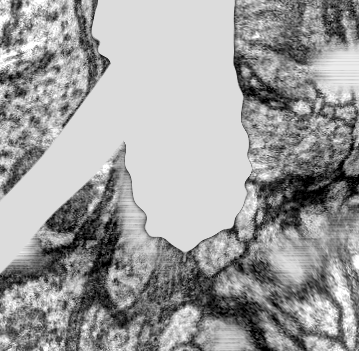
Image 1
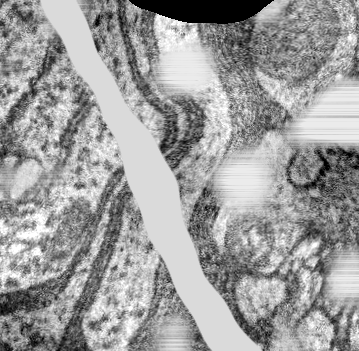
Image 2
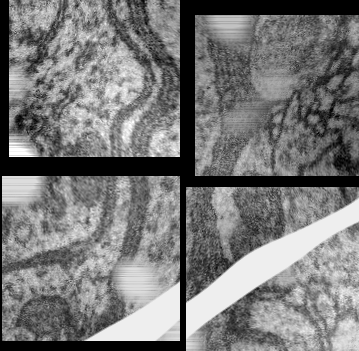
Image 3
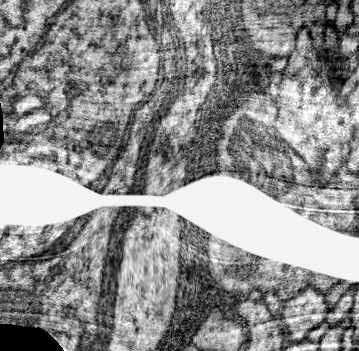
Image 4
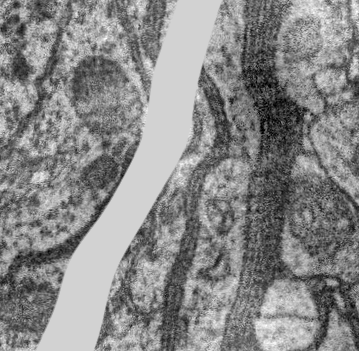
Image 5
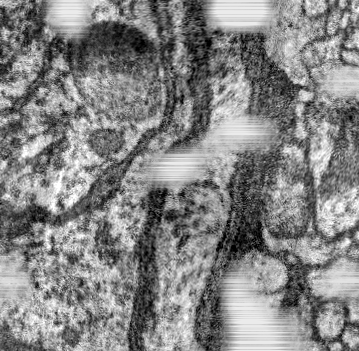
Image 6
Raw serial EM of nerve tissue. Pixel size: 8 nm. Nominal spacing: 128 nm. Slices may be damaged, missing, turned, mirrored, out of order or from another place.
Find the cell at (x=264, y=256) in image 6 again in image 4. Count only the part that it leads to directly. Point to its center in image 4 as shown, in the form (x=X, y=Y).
(x=217, y=333)

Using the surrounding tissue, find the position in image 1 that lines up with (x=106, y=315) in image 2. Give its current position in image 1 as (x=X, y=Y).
(x=125, y=273)

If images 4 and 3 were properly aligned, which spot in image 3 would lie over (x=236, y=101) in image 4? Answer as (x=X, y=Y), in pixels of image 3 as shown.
(x=245, y=148)

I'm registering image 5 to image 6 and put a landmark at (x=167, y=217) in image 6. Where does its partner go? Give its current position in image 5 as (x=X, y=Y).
(x=201, y=253)

